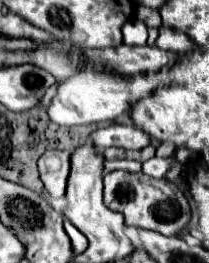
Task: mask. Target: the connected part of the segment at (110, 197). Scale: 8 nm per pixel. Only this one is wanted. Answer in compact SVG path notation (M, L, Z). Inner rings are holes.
M116 170L104 174L104 204L110 210L120 212L124 216L126 226L154 230L164 236L178 236L178 232L190 220L190 206L182 190L166 178L156 180L146 176L144 172L132 174L126 170Z

